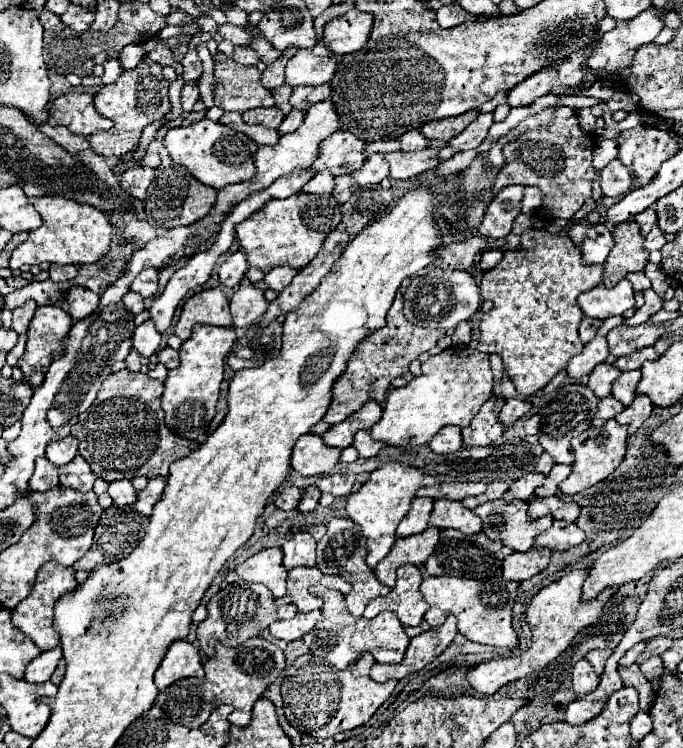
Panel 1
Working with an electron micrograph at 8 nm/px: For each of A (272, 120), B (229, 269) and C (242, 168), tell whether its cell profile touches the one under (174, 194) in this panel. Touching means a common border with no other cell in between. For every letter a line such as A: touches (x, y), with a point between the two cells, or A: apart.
A: apart
B: apart
C: touches (188, 171)

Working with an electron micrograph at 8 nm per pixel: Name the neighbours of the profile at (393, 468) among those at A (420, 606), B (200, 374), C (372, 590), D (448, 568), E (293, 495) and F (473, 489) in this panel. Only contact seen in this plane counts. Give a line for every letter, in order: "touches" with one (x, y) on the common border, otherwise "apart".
A: apart
B: apart
C: touches (365, 541)
D: apart
E: apart
F: touches (424, 486)

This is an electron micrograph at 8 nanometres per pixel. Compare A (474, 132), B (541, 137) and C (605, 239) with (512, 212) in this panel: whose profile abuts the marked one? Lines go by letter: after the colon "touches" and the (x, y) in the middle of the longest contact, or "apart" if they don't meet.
A: apart
B: touches (510, 184)
C: apart

